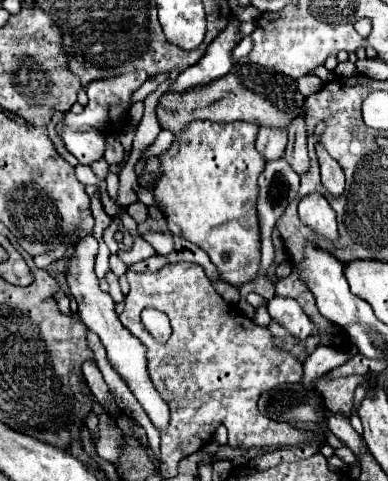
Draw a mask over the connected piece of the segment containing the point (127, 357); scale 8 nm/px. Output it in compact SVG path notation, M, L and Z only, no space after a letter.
M90 235L90 237L82 237L78 243L76 243L76 249L72 253L72 257L68 259L68 265L66 265L66 279L68 279L68 285L70 285L70 291L78 303L78 313L84 321L84 325L98 333L102 345L106 347L106 353L108 353L108 361L110 365L114 367L114 371L126 381L126 385L130 387L130 391L136 395L136 399L140 401L140 405L144 407L146 415L150 417L150 421L154 423L156 429L162 429L168 425L168 405L166 401L158 395L158 391L154 389L154 385L150 383L150 377L148 377L148 371L146 371L146 347L132 337L132 333L128 329L124 329L124 325L120 323L114 307L116 303L112 301L112 297L108 293L104 293L98 285L98 277L94 273L94 263L96 263L96 255L98 255L99 243Z

